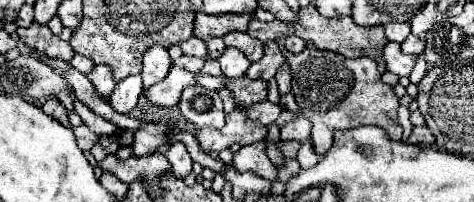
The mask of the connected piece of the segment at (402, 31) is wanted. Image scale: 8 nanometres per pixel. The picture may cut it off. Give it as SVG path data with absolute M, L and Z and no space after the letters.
M387 24L387 26L385 26L385 36L387 36L387 40L399 42L399 44L409 36L409 32L411 32L411 26L409 26L409 24Z

